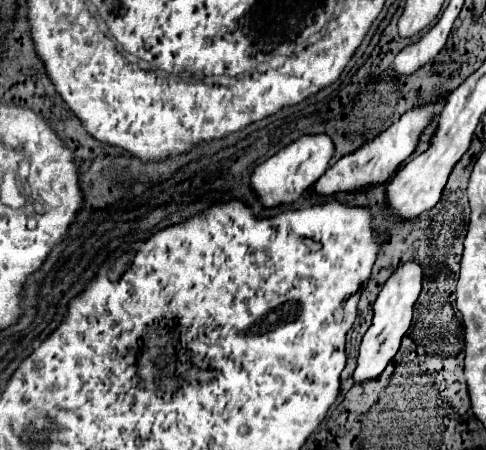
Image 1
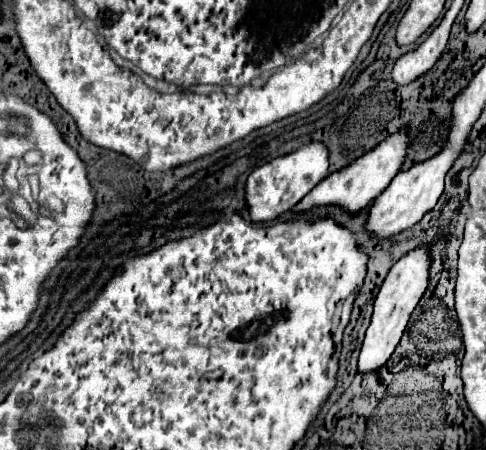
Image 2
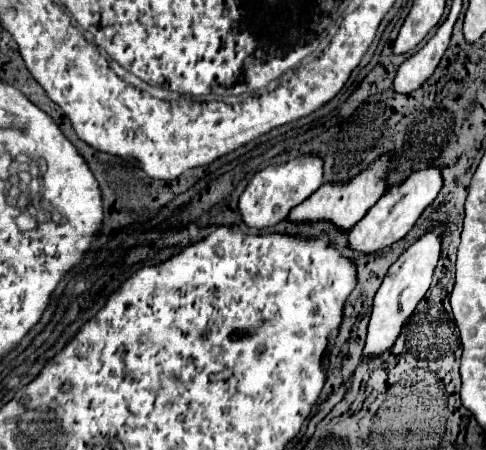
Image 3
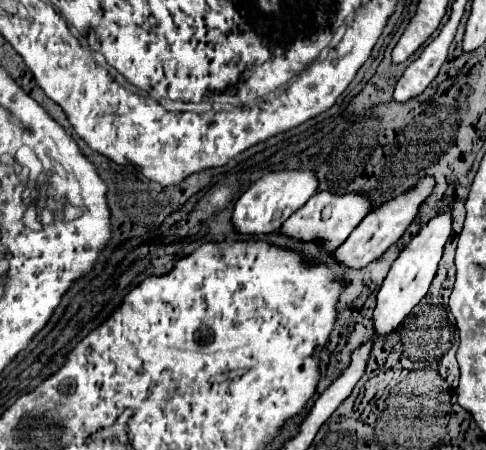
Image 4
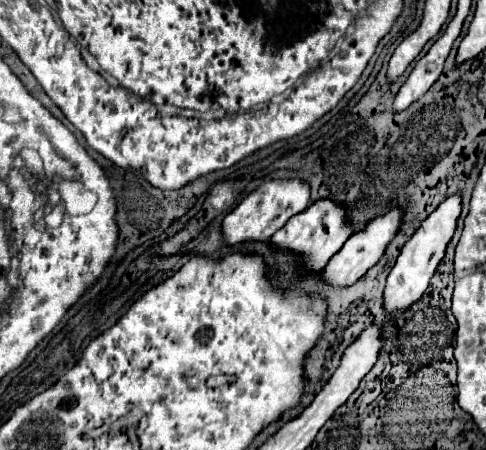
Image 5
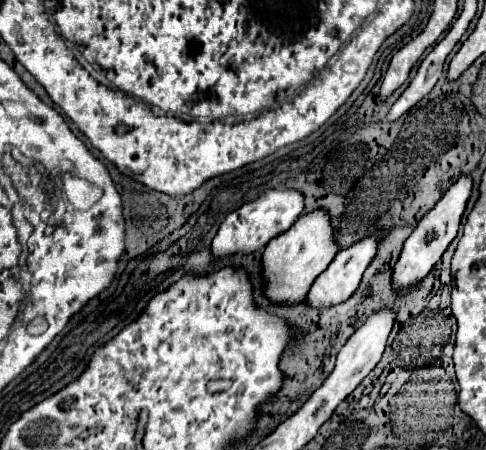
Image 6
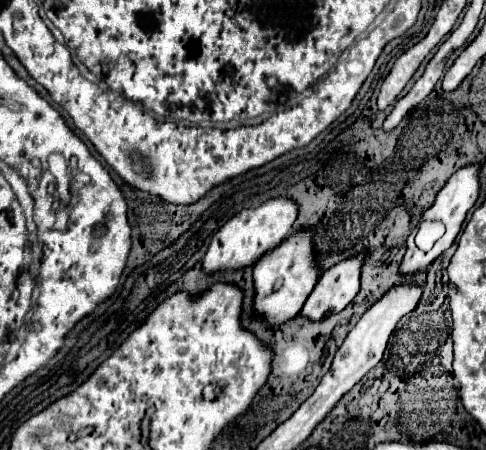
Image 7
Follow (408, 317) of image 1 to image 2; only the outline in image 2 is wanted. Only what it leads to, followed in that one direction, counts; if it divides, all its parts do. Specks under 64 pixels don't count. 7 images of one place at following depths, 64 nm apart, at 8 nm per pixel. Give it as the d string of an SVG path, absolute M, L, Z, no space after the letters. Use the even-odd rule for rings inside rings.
M430 242L422 244L414 250L410 250L406 256L402 256L388 272L388 276L384 278L384 284L380 286L380 292L374 300L374 314L372 314L372 322L366 330L366 338L362 344L362 352L360 352L360 360L358 360L358 370L360 372L370 372L380 368L390 354L396 350L402 332L410 320L412 310L416 308L416 304L420 302L420 298L424 296L426 288L428 288L428 278L430 278Z

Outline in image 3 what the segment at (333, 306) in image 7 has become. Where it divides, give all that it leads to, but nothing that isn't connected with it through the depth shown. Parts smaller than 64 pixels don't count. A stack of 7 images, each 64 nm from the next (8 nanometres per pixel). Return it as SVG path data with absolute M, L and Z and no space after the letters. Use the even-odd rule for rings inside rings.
M428 168L428 170L418 170L414 174L410 174L410 178L400 184L390 188L370 210L368 214L350 230L348 234L348 248L358 252L358 254L374 254L386 246L392 246L394 242L402 240L412 226L416 224L416 220L420 218L420 214L424 212L424 208L428 208L432 204L432 200L438 196L442 186L442 176L440 176L440 168Z

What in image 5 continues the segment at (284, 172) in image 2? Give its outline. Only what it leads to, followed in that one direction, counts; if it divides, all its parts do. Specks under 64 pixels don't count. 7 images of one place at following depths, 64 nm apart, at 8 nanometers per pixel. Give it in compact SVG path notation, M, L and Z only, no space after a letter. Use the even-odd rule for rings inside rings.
M302 180L264 182L222 220L222 244L234 246L244 242L268 242L276 230L280 230L292 216L308 208L308 204L310 204L310 188Z

